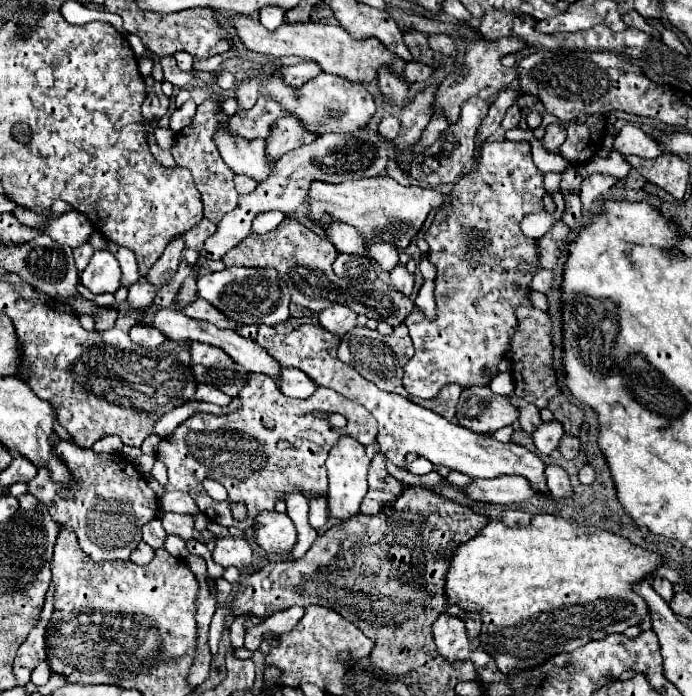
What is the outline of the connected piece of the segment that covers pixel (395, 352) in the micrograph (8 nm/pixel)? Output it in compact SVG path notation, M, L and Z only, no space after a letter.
M398 325L390 337L384 337L378 331L370 331L368 327L356 327L352 329L352 333L346 333L344 337L340 337L340 345L338 345L340 361L356 369L360 375L364 375L382 391L398 393L402 397L410 397L402 387L402 373L404 373L404 365L412 359L412 353L414 353L414 347L406 325Z

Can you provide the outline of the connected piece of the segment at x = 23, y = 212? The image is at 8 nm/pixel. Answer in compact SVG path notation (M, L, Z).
M16 207L14 217L16 217L16 219L20 219L20 221L22 221L22 225L36 227L36 225L40 225L42 221L46 221L46 219L48 219L48 213L40 213L40 215L38 215L38 213L32 213L32 211L28 211L28 209Z

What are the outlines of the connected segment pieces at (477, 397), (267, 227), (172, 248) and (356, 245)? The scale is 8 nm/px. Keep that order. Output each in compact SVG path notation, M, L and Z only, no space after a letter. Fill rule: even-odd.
M490 387L462 389L456 405L456 423L476 433L494 433L500 427L512 425L518 419L518 409L508 397L492 393Z
M260 213L256 219L254 219L254 225L252 225L252 233L254 235L264 235L272 229L276 229L276 225L280 225L280 221L284 221L286 217L282 213Z
M176 237L168 243L168 247L164 249L162 257L154 263L154 267L148 271L146 279L156 285L158 289L168 283L172 279L172 275L178 271L178 265L180 265L180 257L182 257L182 249L184 249L184 241L182 237Z
M328 223L326 225L326 235L328 239L334 243L334 247L338 249L338 253L364 253L364 241L362 237L356 233L356 229L352 229L350 225L344 223Z

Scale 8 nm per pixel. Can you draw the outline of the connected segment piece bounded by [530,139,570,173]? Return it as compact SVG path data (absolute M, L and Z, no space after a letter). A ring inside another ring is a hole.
M534 139L532 143L532 157L534 157L534 165L542 171L542 173L564 173L570 165L558 155L558 153L552 153L548 149L544 149L544 143Z

